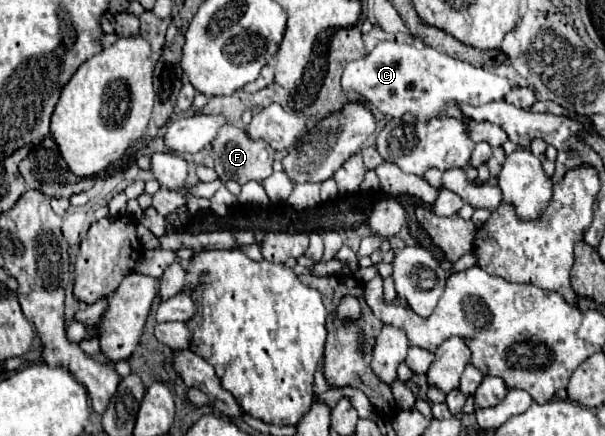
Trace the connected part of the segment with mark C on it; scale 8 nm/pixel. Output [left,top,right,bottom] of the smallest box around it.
[342,41,516,121]

